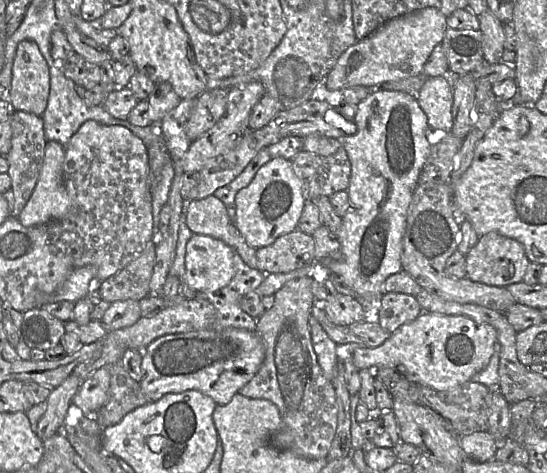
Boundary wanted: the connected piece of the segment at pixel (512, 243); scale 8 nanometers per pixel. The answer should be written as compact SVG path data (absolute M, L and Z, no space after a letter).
M492 231L480 236L476 245L465 255L466 277L488 286L507 287L523 281L530 264L524 246L517 240Z

